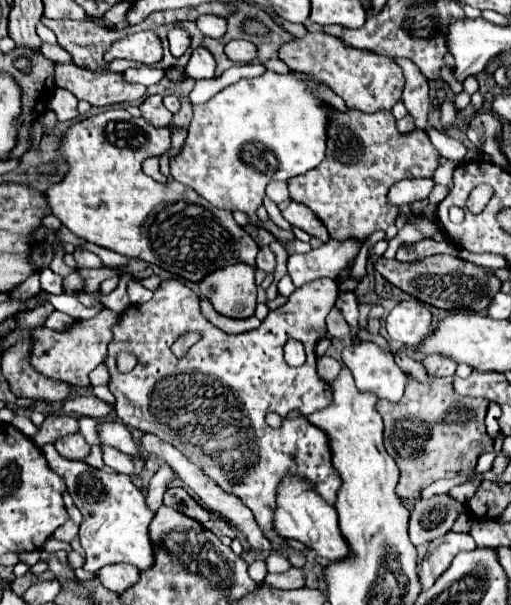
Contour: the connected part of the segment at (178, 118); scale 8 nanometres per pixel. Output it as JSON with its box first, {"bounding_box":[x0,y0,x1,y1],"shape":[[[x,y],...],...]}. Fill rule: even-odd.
{"bounding_box":[171,97,191,129],"shape":[[[181,97],[181,103],[183,103],[183,107],[181,107],[181,111],[179,113],[175,113],[173,115],[173,119],[171,119],[171,129],[185,129],[185,127],[189,127],[189,121],[191,121],[191,103],[189,103],[189,99],[187,97]]]}

